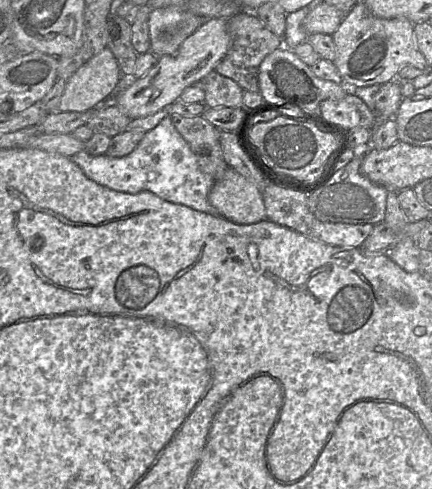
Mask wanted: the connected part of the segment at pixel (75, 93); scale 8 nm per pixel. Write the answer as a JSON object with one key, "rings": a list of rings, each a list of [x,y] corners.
{"rings":[[[105,47],[68,78],[58,111],[85,112],[98,107],[116,93],[120,78],[119,64]]]}

